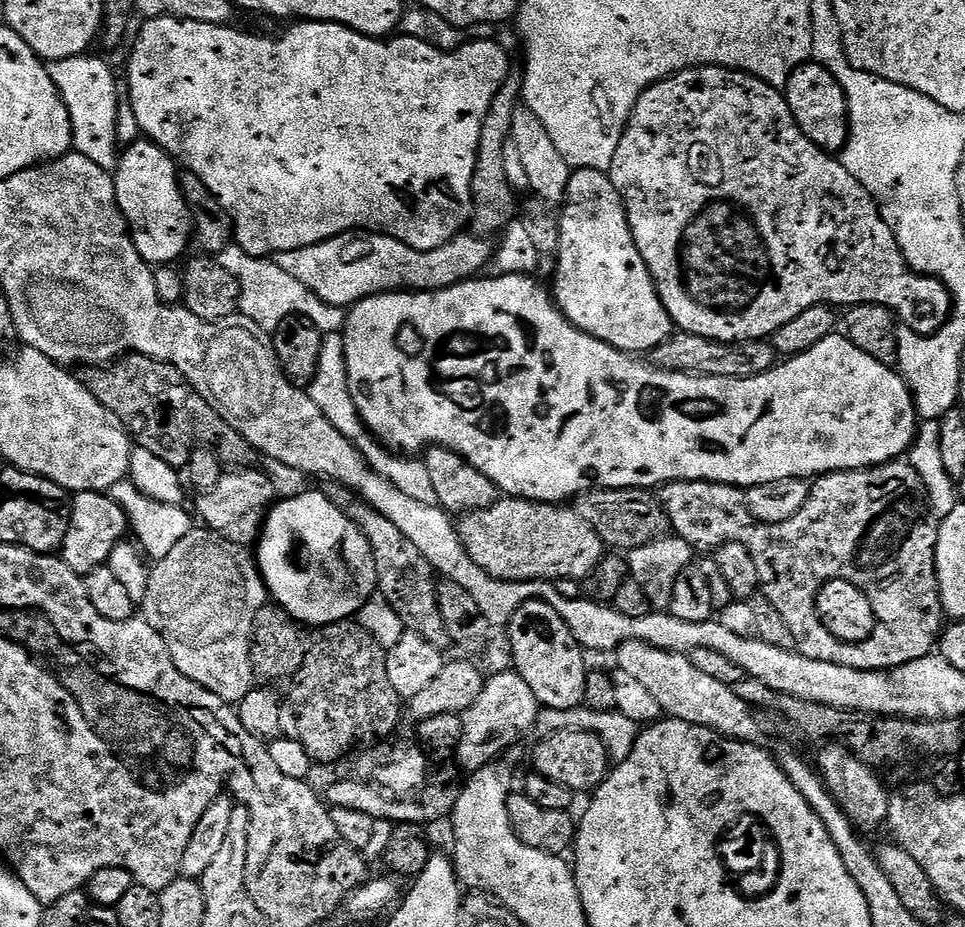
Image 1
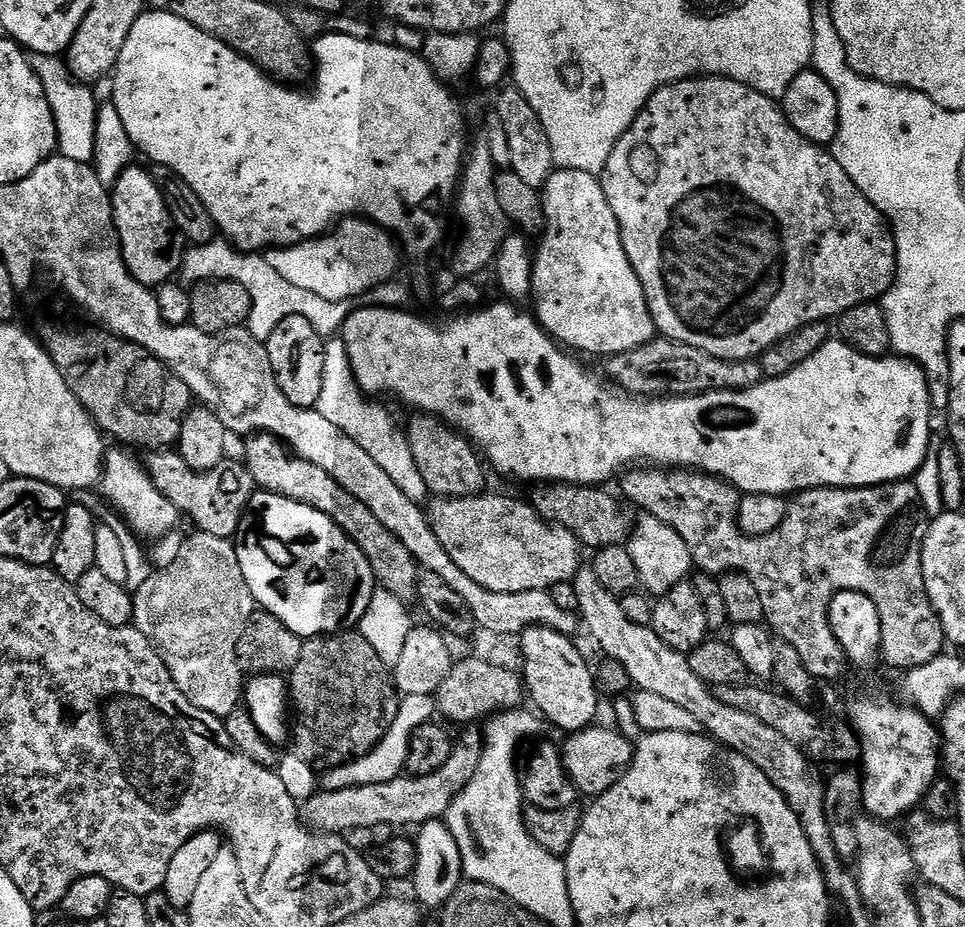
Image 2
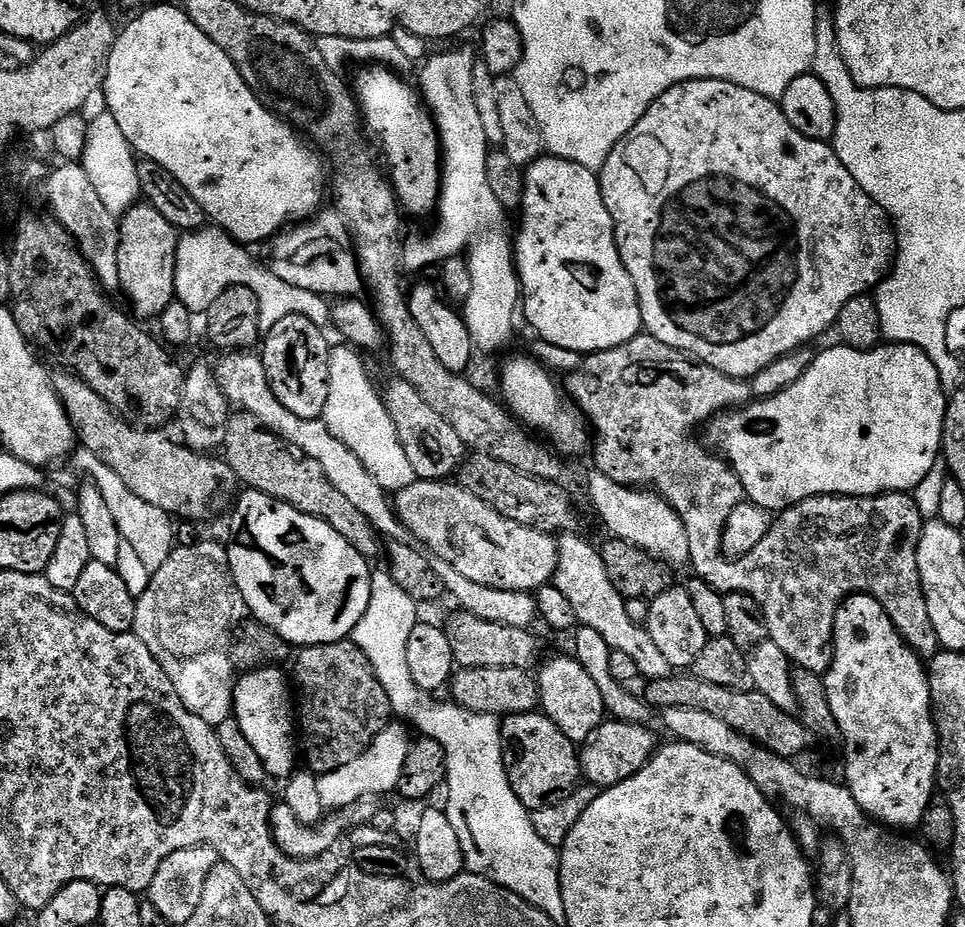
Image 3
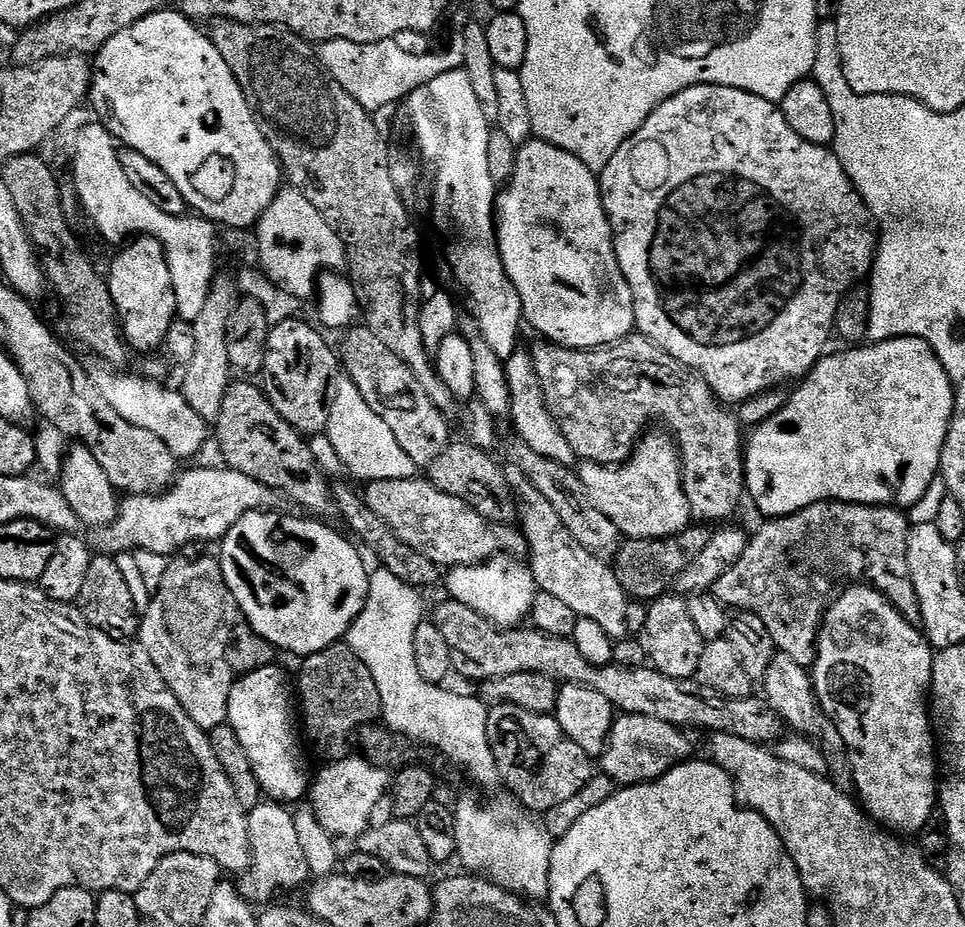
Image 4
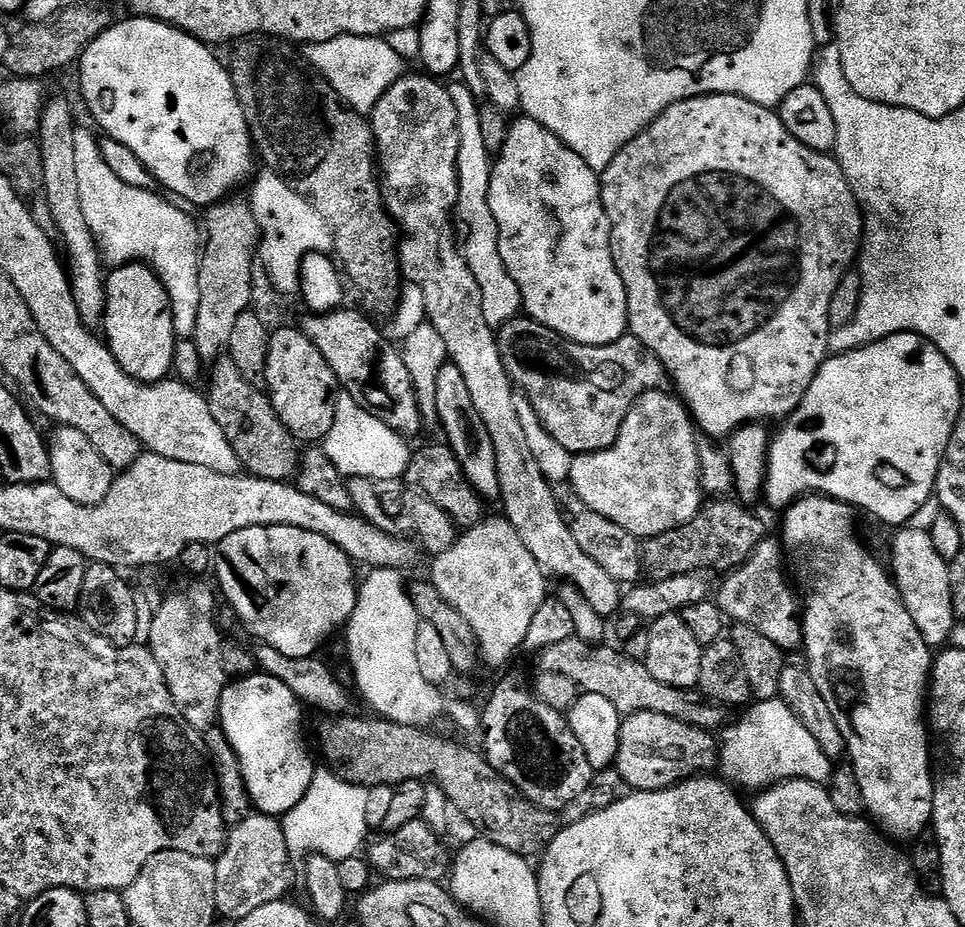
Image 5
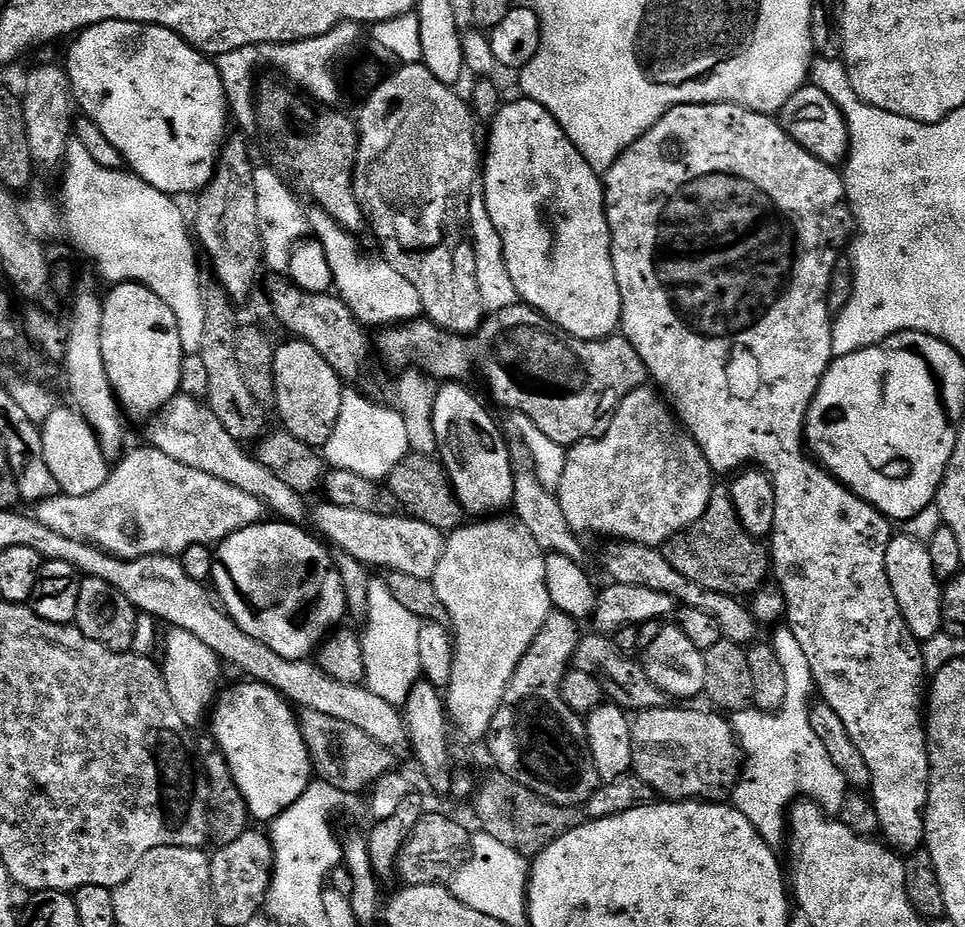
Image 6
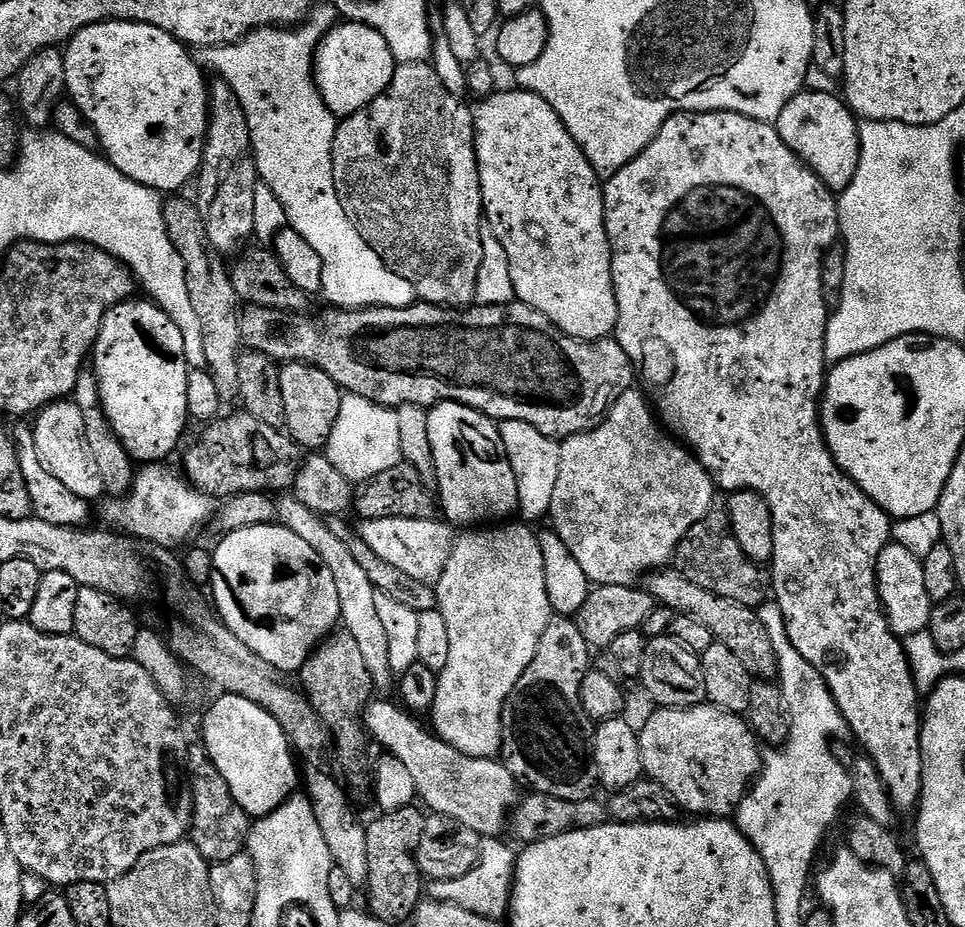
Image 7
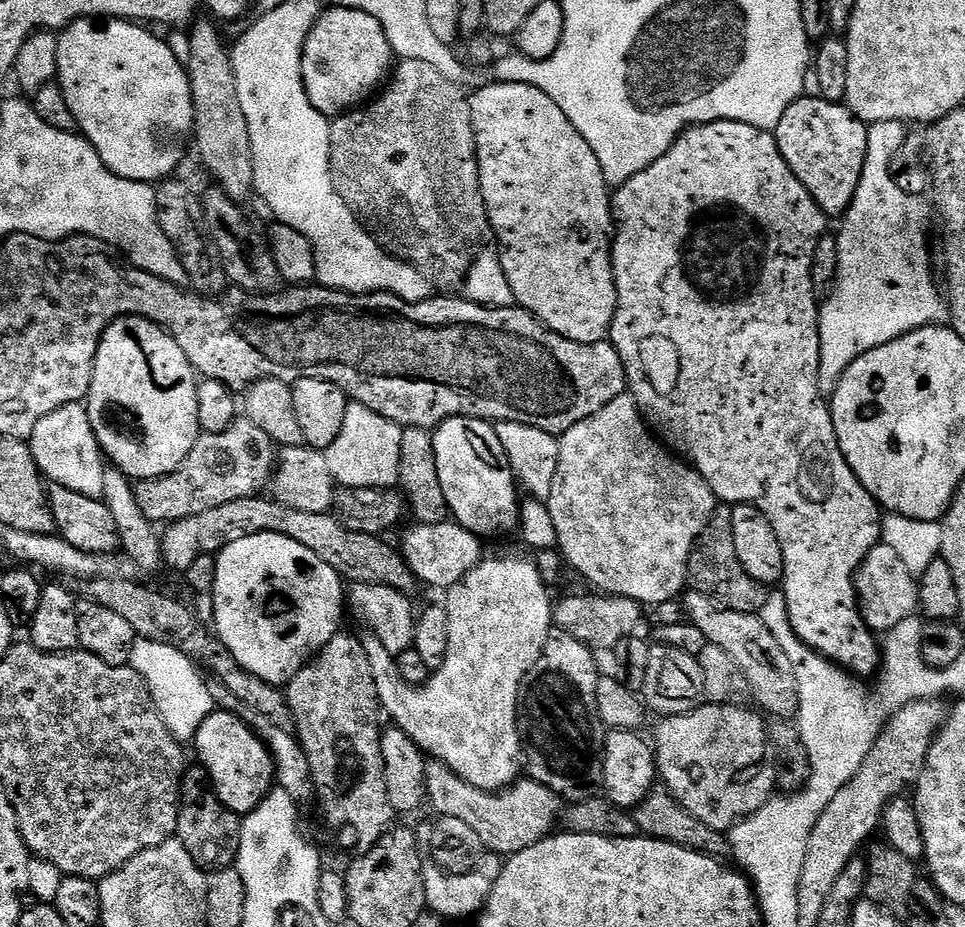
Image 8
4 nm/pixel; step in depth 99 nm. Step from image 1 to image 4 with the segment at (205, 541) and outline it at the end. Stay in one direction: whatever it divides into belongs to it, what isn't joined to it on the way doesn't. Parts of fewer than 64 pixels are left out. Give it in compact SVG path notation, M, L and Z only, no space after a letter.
M212 554L194 561L173 559L161 586L151 595L149 609L140 617L138 642L199 728L211 730L228 719L234 673L226 662L226 642L240 619L240 608L226 586L219 559Z

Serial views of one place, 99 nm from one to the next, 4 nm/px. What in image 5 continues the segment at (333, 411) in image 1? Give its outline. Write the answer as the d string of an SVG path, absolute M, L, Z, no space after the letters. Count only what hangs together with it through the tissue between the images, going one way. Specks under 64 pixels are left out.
M347 394L336 397L336 413L334 426L330 426L330 434L322 442L324 452L338 466L345 478L361 476L362 478L386 478L399 480L408 471L410 459L409 441L401 436L395 428L386 426L374 414L362 410L358 402Z

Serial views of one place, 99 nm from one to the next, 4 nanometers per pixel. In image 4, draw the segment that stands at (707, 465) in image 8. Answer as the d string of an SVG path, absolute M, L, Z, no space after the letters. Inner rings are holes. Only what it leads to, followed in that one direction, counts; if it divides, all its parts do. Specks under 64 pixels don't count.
M690 84L686 90L674 94L674 98L664 100L639 130L608 157L599 169L598 179L600 197L612 227L618 266L634 298L635 331L701 376L717 399L728 406L739 406L758 394L787 385L787 380L803 380L825 355L828 339L833 339L838 302L842 302L852 288L869 279L872 261L878 256L877 221L873 220L871 210L850 182L833 149L798 138L773 101L758 98L758 94L746 90L734 90L728 84ZM848 586L852 588L848 588L839 593L833 599L832 603L828 607L828 613L824 616L824 622L820 626L820 637L817 640L816 647L816 662L812 665L810 669L810 675L812 678L812 685L816 688L816 699L820 702L820 710L821 713L836 727L838 730L838 734L842 734L842 739L846 742L846 746L848 747L848 757L850 758L850 762L852 763L852 782L854 785L855 795L858 797L859 803L862 805L865 813L875 823L883 826L885 829L891 830L896 834L904 834L900 832L913 832L913 834L919 834L924 831L925 828L929 827L930 821L928 820L932 816L932 811L935 813L938 808L938 748L934 743L934 733L932 731L932 725L930 723L930 689L932 686L932 657L934 655L934 649L931 644L928 643L923 631L917 625L912 624L910 621L906 619L906 617L899 612L896 607L892 605L888 599L882 595L880 592L876 591L874 588L870 588L867 586Z

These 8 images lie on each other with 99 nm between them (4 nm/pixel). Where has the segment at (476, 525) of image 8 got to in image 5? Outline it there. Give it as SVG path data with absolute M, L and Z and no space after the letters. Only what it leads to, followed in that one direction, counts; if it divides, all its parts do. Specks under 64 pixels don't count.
M448 362L438 375L437 385L437 416L440 428L443 428L446 434L445 441L458 458L472 487L487 501L497 501L500 496L500 487L498 486L497 459L494 458L494 444L490 439L490 432L474 409L466 378L456 364Z

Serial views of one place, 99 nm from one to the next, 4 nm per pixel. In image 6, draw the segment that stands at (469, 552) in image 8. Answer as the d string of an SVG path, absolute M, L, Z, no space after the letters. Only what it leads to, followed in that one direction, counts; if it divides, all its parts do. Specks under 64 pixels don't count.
M321 502L312 520L316 523L315 531L337 553L354 558L372 570L384 568L388 572L401 572L410 574L413 578L431 580L436 573L438 558L442 558L445 533L439 532L424 520L414 520L407 514L379 516L378 513L376 510L342 510L340 506Z

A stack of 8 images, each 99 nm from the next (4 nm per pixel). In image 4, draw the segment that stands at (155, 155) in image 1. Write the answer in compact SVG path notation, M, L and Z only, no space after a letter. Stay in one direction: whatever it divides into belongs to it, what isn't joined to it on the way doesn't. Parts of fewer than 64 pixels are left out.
M137 236L129 239L117 252L120 253L113 258L106 279L121 333L133 353L152 352L163 345L167 331L178 318L174 278L170 278L164 248L150 236Z

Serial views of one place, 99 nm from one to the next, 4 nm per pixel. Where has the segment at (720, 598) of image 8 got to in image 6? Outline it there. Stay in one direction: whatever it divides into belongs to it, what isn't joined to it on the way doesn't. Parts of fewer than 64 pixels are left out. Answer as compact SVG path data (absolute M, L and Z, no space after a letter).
M716 490L713 491L702 518L698 518L698 522L694 522L689 528L685 528L677 536L672 537L667 544L663 545L662 551L670 562L670 566L674 566L674 570L678 570L678 574L682 574L682 578L690 578L694 582L698 582L698 586L711 592L721 592L737 598L751 598L765 587L767 580L764 579L769 579L770 576L769 553L765 549L763 552L760 548L763 548L761 541L746 534L742 522L734 510L731 495L727 491Z

